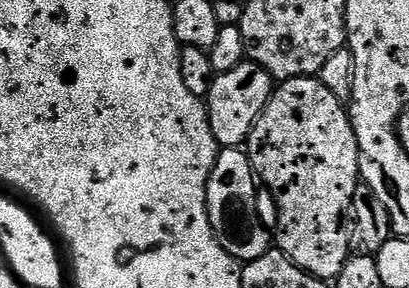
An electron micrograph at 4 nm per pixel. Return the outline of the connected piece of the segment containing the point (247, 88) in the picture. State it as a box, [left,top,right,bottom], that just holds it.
[204,62,276,149]

